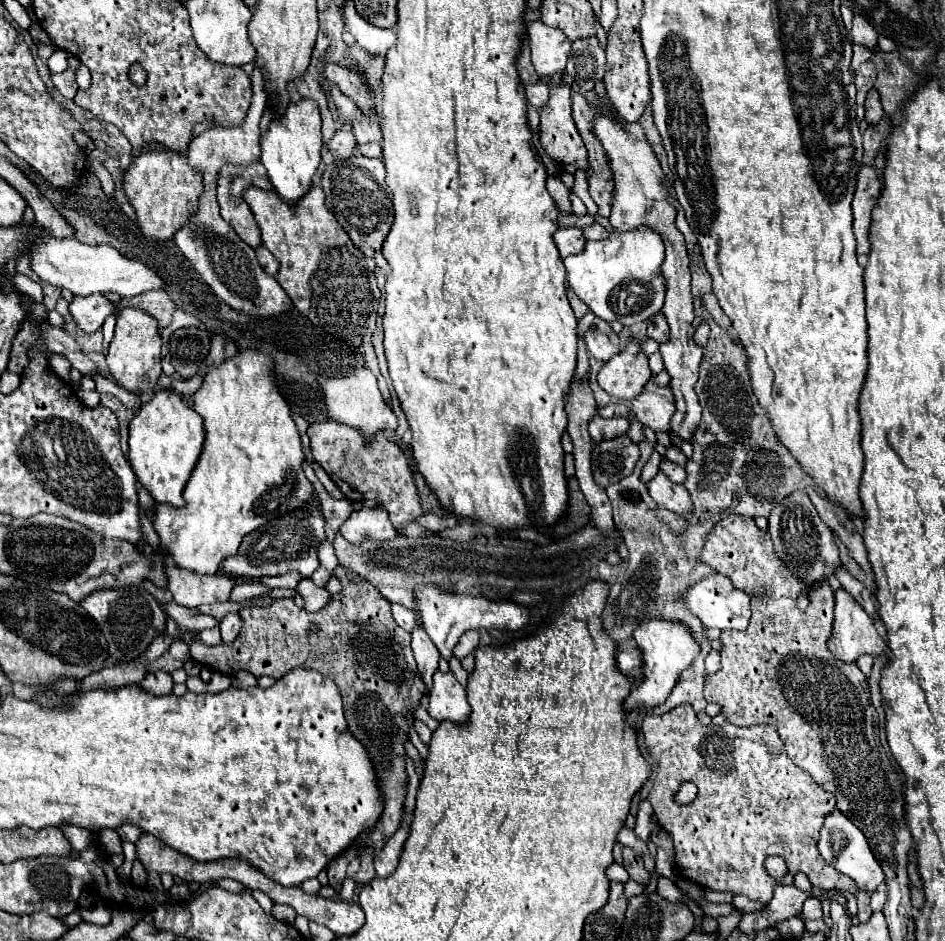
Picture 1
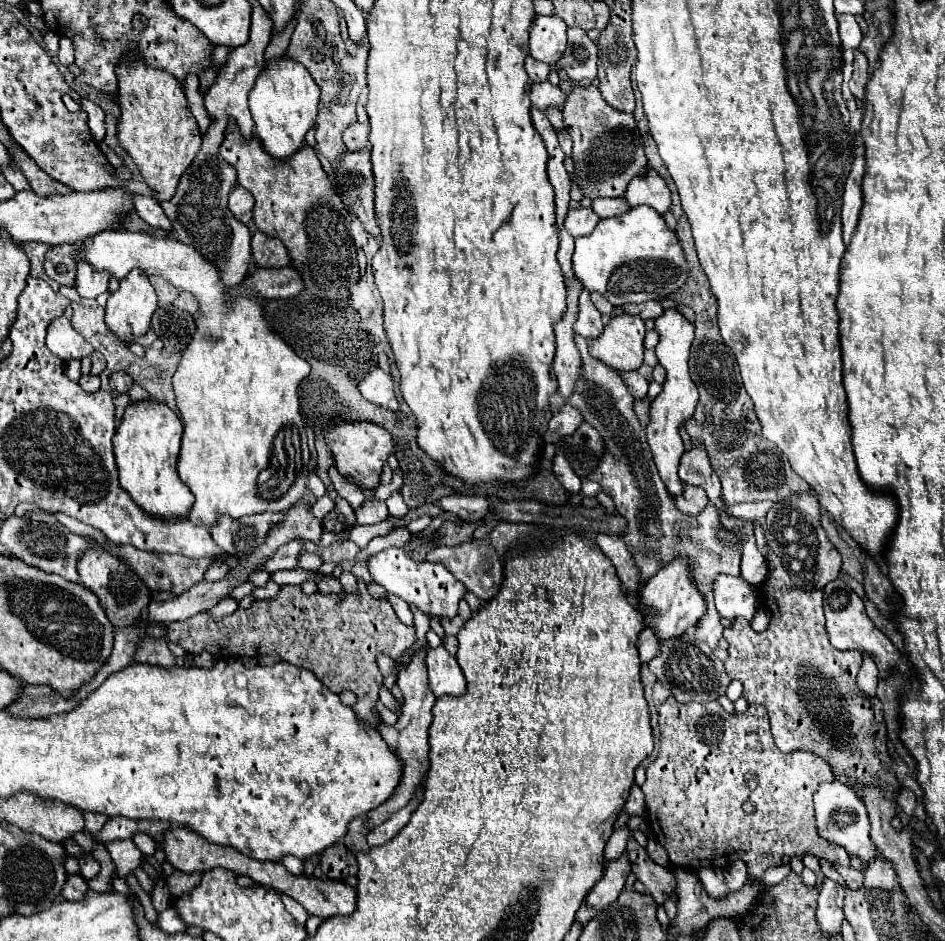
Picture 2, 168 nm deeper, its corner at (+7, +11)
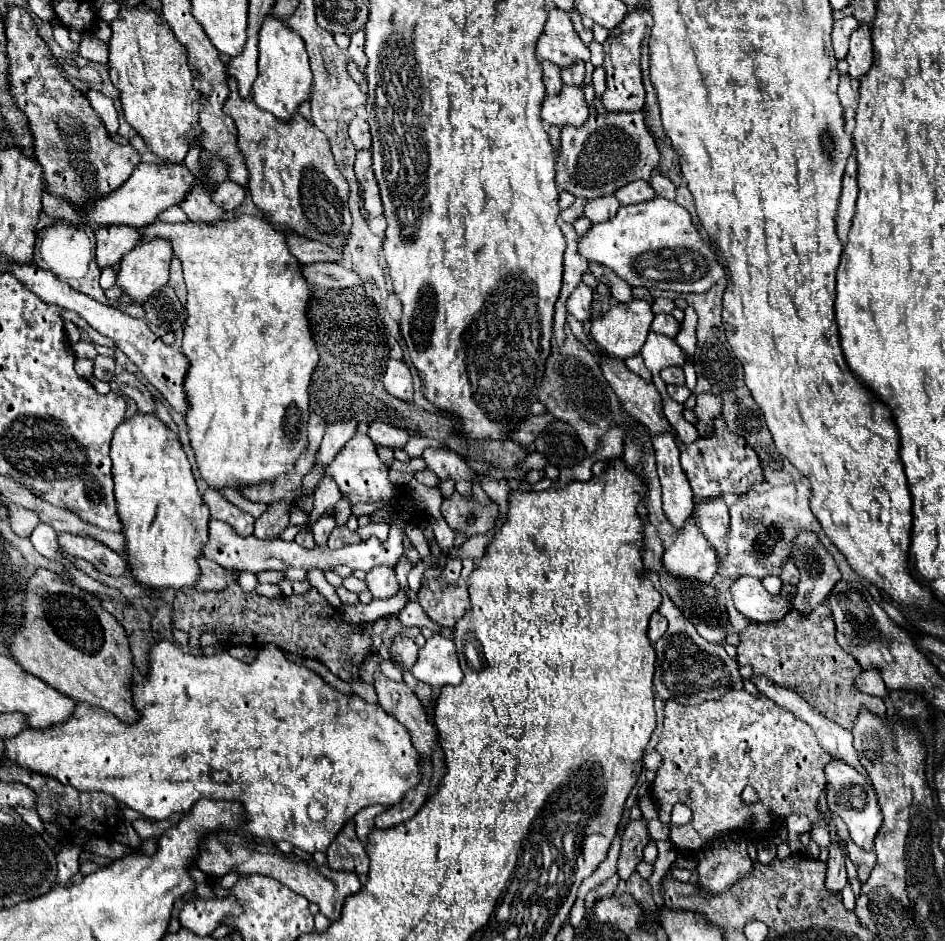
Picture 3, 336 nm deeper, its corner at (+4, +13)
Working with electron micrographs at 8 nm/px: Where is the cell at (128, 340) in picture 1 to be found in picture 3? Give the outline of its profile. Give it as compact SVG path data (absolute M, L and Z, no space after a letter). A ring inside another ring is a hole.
M143 239L121 259L117 285L123 287L125 295L133 297L141 305L151 293L159 291L167 283L171 259L173 251L169 241Z

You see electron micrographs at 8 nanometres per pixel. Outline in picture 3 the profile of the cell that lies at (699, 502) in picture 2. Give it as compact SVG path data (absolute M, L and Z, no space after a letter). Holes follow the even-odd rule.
M721 497L707 499L695 505L695 517L709 539L709 543L717 549L719 557L727 557L727 533L729 533L729 509Z

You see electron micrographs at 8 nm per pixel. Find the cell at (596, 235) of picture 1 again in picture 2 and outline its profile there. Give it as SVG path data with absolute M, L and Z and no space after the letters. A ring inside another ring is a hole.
M622 197L616 199L594 199L592 201L592 211L600 217L600 219L608 219L608 217L618 217L622 213L626 213L630 207Z

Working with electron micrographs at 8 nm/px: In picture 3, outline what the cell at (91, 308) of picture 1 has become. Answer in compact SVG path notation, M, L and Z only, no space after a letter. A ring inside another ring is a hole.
M129 225L99 227L95 235L97 235L97 263L101 269L107 265L117 265L121 257L129 253L141 237L139 231L129 229Z

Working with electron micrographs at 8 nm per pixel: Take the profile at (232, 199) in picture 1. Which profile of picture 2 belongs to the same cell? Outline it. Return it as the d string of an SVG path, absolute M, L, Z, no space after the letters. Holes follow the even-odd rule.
M234 185L230 191L230 197L228 197L228 207L238 221L250 223L252 221L252 209L254 209L254 197L244 187Z

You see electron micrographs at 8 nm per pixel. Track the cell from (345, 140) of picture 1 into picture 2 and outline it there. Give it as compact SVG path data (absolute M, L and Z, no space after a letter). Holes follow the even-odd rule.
M352 123L344 129L344 145L348 151L360 151L368 145L368 125Z

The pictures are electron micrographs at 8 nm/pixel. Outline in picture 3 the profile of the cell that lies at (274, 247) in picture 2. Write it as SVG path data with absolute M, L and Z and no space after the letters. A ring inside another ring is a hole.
M289 233L287 237L291 253L301 261L301 265L317 263L317 261L341 261L343 253L335 251L333 247L321 243L321 241L311 241L307 237L299 237L295 233Z

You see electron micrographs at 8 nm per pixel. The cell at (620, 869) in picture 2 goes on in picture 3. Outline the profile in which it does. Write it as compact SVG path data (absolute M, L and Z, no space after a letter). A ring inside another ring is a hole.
M643 817L627 823L623 843L621 843L621 855L617 861L617 875L621 879L629 879L635 867L643 861L643 849L649 841L651 841L651 835L647 831L647 821Z

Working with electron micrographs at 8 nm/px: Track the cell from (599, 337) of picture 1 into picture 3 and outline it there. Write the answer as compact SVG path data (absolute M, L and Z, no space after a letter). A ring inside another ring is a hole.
M585 283L577 285L577 289L569 295L569 301L567 301L567 309L569 313L579 319L581 323L589 321L591 317L591 301L593 301L593 289L587 287Z

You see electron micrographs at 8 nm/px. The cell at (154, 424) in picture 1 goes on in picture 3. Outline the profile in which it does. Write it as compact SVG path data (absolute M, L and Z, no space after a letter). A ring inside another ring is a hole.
M133 415L121 423L111 441L111 473L115 483L115 501L117 515L123 525L125 537L125 559L129 565L129 575L145 589L163 591L163 589L191 589L201 577L197 559L203 553L207 541L209 525L209 507L203 503L187 455L179 443L179 437L167 429L163 421L155 415Z

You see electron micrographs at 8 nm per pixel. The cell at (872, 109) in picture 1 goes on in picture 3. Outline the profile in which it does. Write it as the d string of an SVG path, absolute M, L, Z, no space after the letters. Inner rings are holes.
M859 25L851 33L851 45L847 53L849 75L859 79L861 73L865 75L873 65L873 49L871 49L871 27Z

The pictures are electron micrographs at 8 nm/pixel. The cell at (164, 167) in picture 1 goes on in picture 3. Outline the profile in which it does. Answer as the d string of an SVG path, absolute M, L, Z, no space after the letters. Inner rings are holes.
M145 3L137 7L121 5L117 19L111 23L111 39L109 39L109 73L113 85L121 91L121 103L125 111L125 119L137 129L137 133L145 139L149 149L167 163L181 163L191 147L191 141L199 133L199 103L201 93L193 87L195 75L191 71L187 49L177 41L169 23Z

